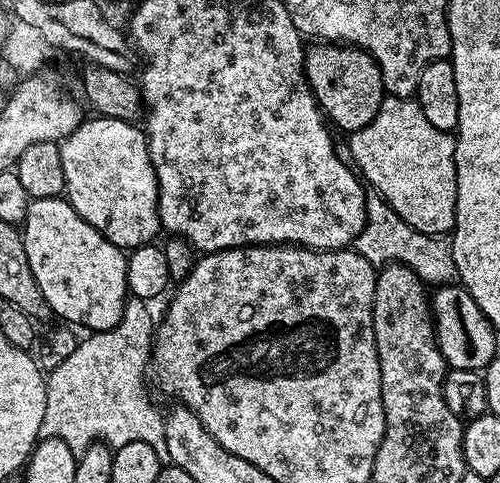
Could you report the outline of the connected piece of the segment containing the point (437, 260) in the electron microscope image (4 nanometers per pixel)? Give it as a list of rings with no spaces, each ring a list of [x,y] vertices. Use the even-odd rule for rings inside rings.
[[[373,191],[367,194],[367,221],[362,233],[356,238],[354,249],[375,267],[400,263],[411,268],[420,279],[432,285],[451,282],[456,276],[451,240],[445,236],[418,233]]]

